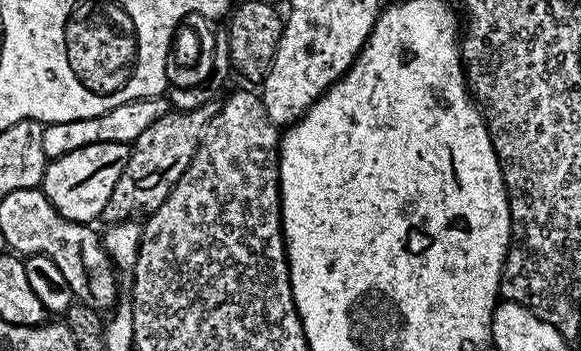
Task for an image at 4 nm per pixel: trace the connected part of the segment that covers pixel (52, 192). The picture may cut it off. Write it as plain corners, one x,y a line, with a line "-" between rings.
102,142
101,144
89,144
77,148
77,152
69,152
60,158
50,159
47,163
47,171
43,177
41,187
44,196
57,208
57,212
74,222
94,223
100,217
109,200
113,196
113,188
117,188
117,180
121,180
121,172
129,164
129,156
132,147
125,142

